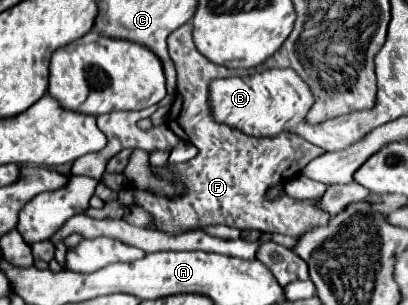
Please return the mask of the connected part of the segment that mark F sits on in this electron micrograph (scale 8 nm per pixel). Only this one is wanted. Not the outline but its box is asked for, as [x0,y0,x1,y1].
[135,24,329,238]

